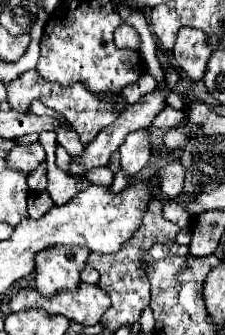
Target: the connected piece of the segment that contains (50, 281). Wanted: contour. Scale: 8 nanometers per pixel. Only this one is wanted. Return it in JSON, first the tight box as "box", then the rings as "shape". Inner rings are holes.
{"box":[36,245,88,297],"shape":[[[68,245],[44,249],[36,257],[36,289],[48,297],[58,291],[78,287],[80,271],[84,269],[88,255],[88,249]]]}

